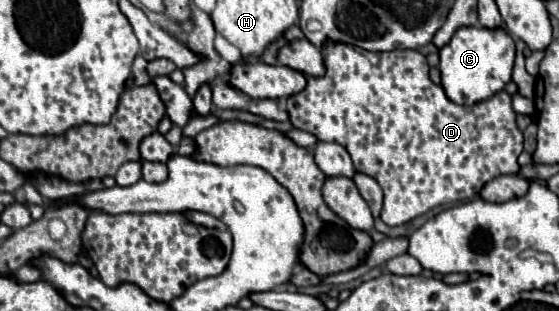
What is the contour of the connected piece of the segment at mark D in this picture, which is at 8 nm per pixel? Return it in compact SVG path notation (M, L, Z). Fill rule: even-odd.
M327 40L323 46L321 46L321 52L323 52L323 60L325 60L325 76L309 76L307 78L307 88L305 92L299 92L297 96L293 98L287 98L287 112L289 112L289 122L293 124L293 128L297 130L305 130L309 134L313 134L317 140L323 140L323 142L337 142L341 146L347 148L351 160L353 160L353 166L357 172L363 172L363 174L369 174L373 176L381 190L383 190L383 210L381 210L381 220L389 226L399 226L399 224L405 224L409 220L413 220L415 216L421 216L423 212L439 206L439 204L447 204L447 202L457 202L457 200L467 200L467 198L477 198L481 188L501 176L501 174L517 174L519 172L519 164L517 164L517 156L521 154L523 150L523 134L521 130L517 128L517 122L515 122L515 112L511 108L511 96L501 90L497 92L495 96L491 96L489 100L483 100L483 102L477 102L475 106L459 106L455 102L451 102L447 96L445 96L445 90L441 86L435 86L429 78L429 64L427 64L427 58L417 52L417 50L391 50L391 52L369 52L369 50L363 50L363 48L357 48L357 46L351 46L351 44L341 44L341 42L331 42Z

